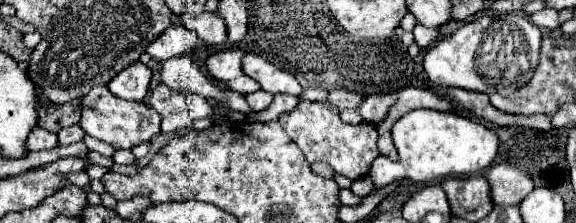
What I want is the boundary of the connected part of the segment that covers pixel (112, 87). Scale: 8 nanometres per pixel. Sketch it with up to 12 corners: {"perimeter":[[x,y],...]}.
{"perimeter":[[142,62],[124,68],[108,82],[118,98],[142,102],[150,70]]}

